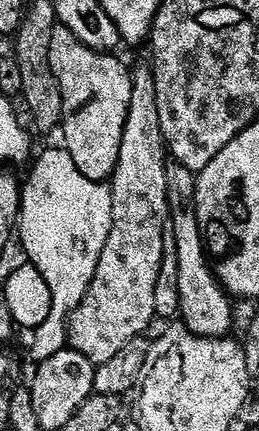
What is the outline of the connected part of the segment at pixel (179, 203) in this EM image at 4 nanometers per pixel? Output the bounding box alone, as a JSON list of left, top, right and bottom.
[166,162,233,338]

